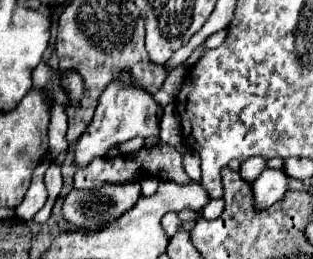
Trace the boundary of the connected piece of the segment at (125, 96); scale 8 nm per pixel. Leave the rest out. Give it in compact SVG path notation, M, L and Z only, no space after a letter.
M114 80L102 94L96 106L96 112L92 116L92 122L86 126L86 132L82 132L82 136L76 142L74 148L74 164L78 168L86 168L88 162L92 162L96 156L106 156L106 152L130 138L160 138L160 130L158 130L158 104L154 102L152 96L148 96L148 92L140 92L140 88L134 86L126 86L124 82Z

